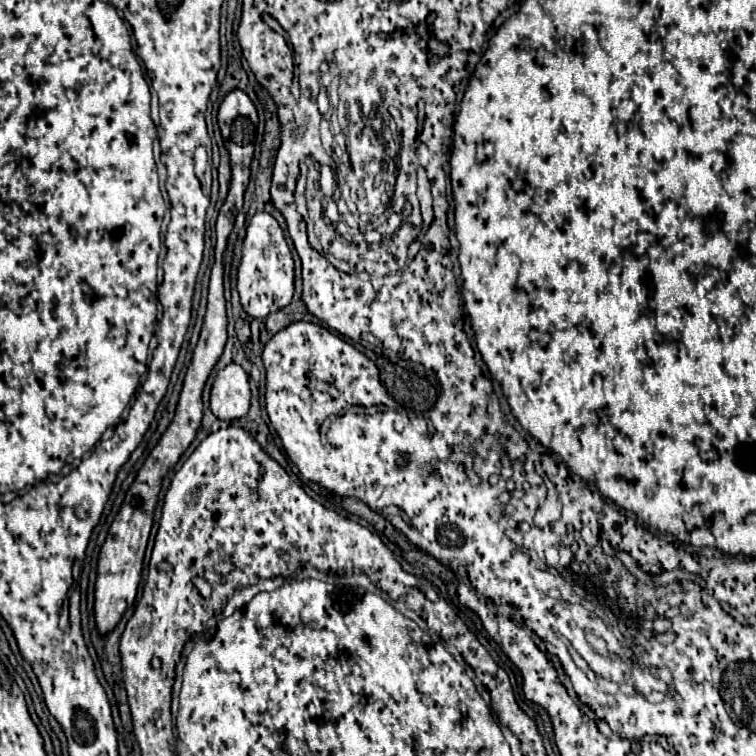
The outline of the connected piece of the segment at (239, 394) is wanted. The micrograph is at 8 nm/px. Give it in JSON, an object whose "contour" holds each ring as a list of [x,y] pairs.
{"contour":[[[231,362],[217,372],[211,388],[211,410],[219,420],[243,418],[249,410],[251,390],[247,372]]]}

